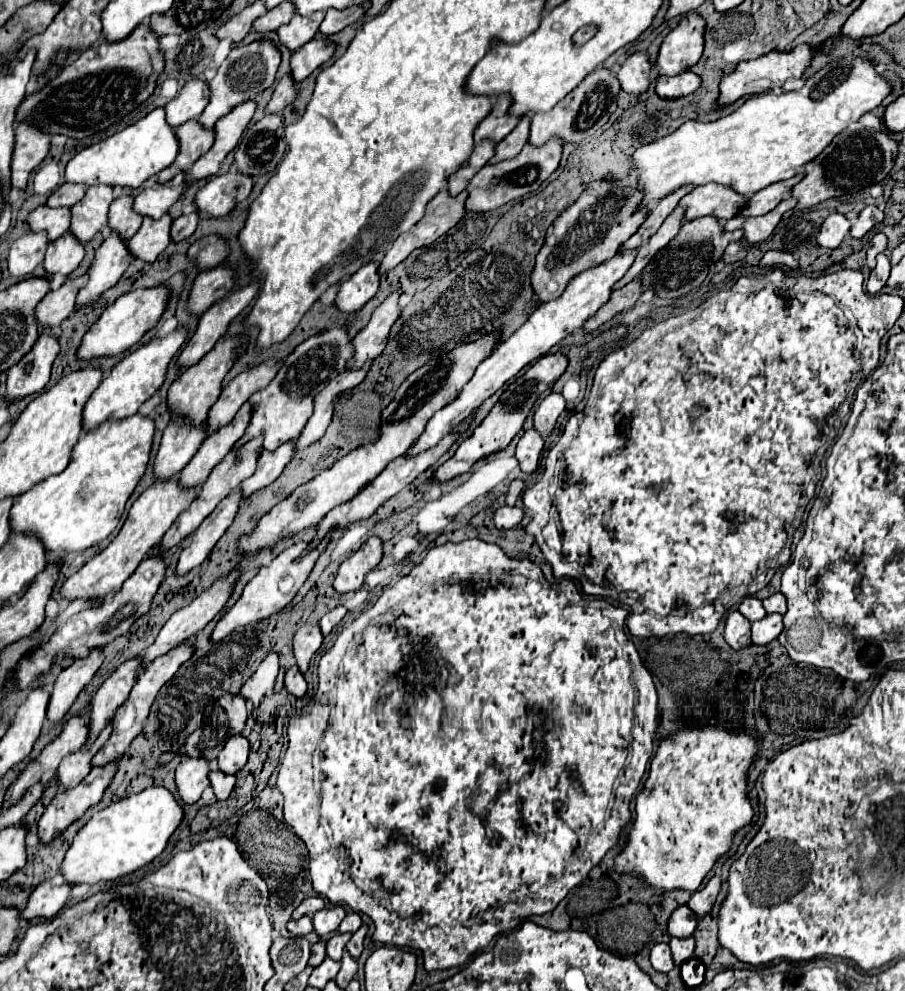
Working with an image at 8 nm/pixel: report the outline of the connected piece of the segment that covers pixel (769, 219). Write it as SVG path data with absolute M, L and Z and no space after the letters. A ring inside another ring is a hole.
M785 196L783 202L777 206L777 210L771 210L769 214L765 214L765 216L757 216L757 218L735 216L735 218L731 218L731 220L725 224L725 230L727 230L727 232L743 230L745 240L751 242L751 244L763 242L763 240L767 240L767 238L773 234L773 230L775 230L775 226L779 224L781 216L783 216L787 210L791 210L791 208L795 206L795 202L797 202L795 198Z

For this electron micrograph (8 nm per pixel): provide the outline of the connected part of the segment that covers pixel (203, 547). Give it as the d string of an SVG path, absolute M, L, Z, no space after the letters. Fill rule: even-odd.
M239 490L233 492L223 502L219 502L217 510L213 510L209 514L209 518L205 518L205 522L201 522L201 526L191 534L189 542L181 550L179 562L175 566L177 576L183 576L189 570L193 570L195 566L203 564L203 560L209 556L209 552L213 550L217 540L225 534L225 530L233 522L241 500L243 500L241 492Z

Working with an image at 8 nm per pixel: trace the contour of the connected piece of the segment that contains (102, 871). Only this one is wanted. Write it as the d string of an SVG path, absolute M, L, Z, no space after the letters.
M151 786L139 794L131 794L109 804L77 832L65 854L61 872L69 884L95 884L99 880L115 880L153 862L167 846L173 832L185 818L183 804L163 786Z

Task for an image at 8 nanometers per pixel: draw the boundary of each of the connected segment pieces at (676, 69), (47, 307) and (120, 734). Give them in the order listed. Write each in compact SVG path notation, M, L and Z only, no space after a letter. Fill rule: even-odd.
M685 16L679 26L665 36L659 48L659 56L655 60L659 74L675 76L697 64L703 54L703 30L705 22L701 16Z
M83 274L75 280L67 280L59 290L49 292L37 306L37 320L41 328L55 328L59 326L73 310L75 310L75 298L81 286L89 280L89 274Z
M181 644L181 646L173 648L171 652L167 652L165 656L155 658L155 660L139 674L137 682L133 684L133 690L129 692L129 698L117 708L117 714L115 714L113 720L111 720L113 734L111 734L111 738L105 742L105 746L95 754L93 766L103 766L103 764L109 764L109 762L117 762L117 760L127 752L127 748L131 746L131 742L135 740L135 736L143 730L145 720L147 720L147 716L149 716L149 708L151 708L151 704L153 704L153 700L155 700L155 696L157 696L157 692L161 690L161 686L163 686L169 678L173 678L173 674L179 670L179 666L181 666L185 660L191 658L191 654L193 654L193 646Z

